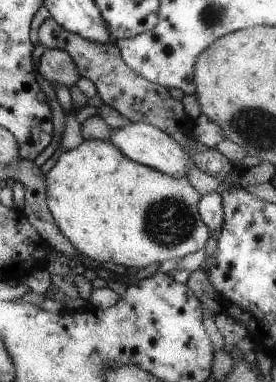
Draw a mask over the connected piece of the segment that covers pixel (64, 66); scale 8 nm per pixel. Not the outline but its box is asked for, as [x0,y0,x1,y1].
[39,48,80,89]

